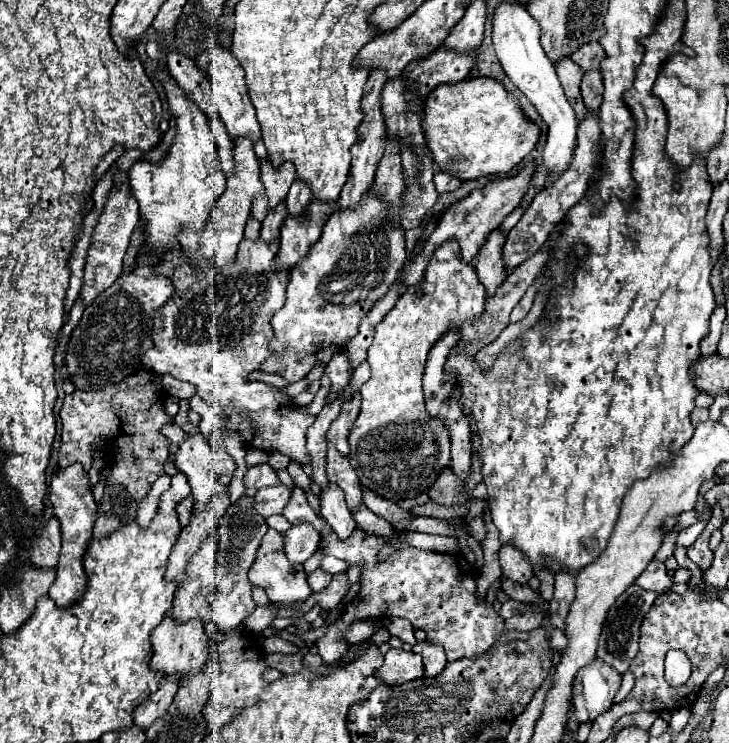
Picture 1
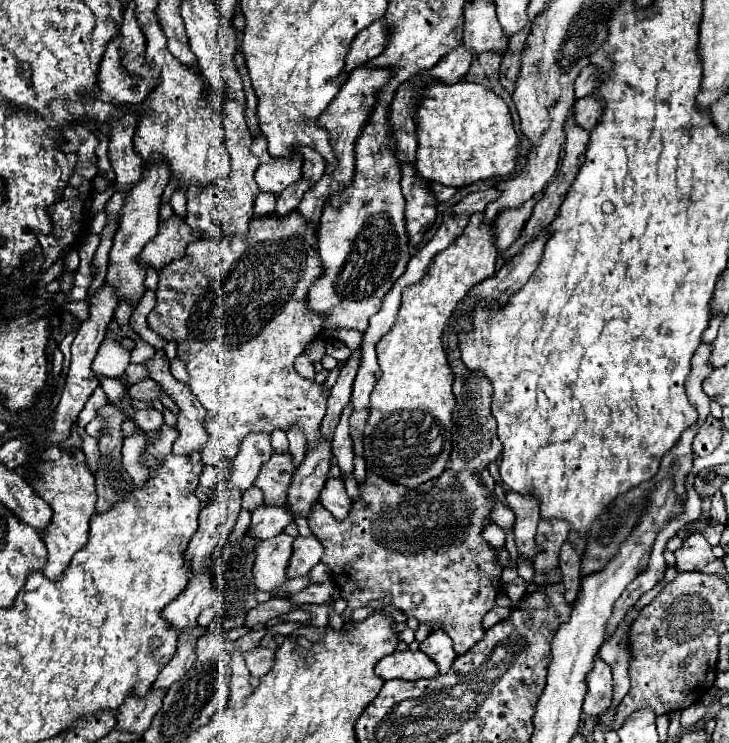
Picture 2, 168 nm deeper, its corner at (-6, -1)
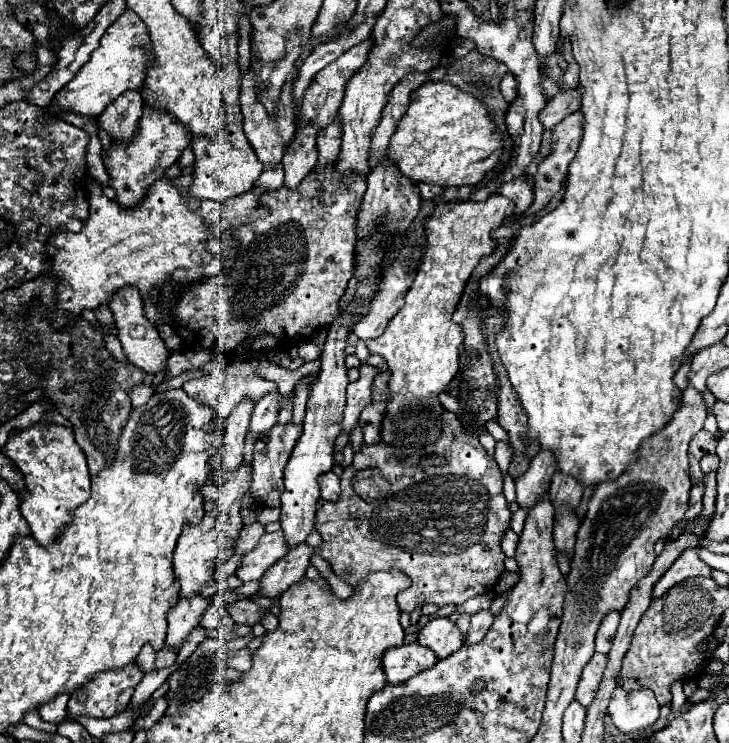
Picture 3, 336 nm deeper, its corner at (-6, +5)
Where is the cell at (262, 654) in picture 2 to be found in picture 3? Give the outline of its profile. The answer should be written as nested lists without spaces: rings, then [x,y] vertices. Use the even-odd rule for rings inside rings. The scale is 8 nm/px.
[[[247,648],[237,650],[237,652],[225,652],[225,664],[233,670],[245,672],[251,666],[251,652]]]

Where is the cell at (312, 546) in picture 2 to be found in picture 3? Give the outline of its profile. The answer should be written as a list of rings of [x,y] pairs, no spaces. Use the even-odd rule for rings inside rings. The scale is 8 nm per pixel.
[[[307,544],[289,550],[281,560],[277,560],[277,564],[273,564],[265,572],[265,576],[261,578],[259,594],[267,598],[279,598],[289,586],[293,586],[305,576],[311,554],[313,548]]]

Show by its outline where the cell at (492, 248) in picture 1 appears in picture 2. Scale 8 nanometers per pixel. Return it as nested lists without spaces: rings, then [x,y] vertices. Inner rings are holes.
[[[529,200],[521,210],[505,210],[505,214],[501,214],[497,222],[493,222],[495,246],[501,254],[519,238],[525,222],[529,220],[529,214],[533,212],[533,206],[535,206],[535,200]]]

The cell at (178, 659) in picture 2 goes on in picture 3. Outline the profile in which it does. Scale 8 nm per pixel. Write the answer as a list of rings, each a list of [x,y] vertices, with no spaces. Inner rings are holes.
[[[193,594],[189,598],[179,598],[179,602],[169,608],[167,612],[167,622],[169,622],[169,630],[167,630],[167,644],[179,652],[185,636],[199,626],[199,618],[205,614],[205,610],[209,608],[211,600],[201,596],[201,594]]]

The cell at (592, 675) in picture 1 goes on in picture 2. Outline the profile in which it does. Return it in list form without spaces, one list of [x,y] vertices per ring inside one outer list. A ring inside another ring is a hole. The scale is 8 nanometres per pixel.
[[[597,658],[593,670],[587,676],[587,696],[583,702],[583,712],[589,716],[603,714],[613,700],[613,682],[609,664]]]

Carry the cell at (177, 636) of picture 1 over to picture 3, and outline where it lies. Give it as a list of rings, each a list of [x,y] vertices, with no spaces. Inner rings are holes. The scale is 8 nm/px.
[[[207,512],[199,524],[188,525],[185,526],[185,532],[181,532],[177,546],[175,546],[175,554],[173,554],[173,568],[175,568],[179,588],[181,588],[181,596],[197,594],[197,592],[201,592],[201,588],[205,584],[209,584],[213,580],[215,564],[217,564],[217,556],[219,556],[219,542],[223,538],[221,526],[215,522],[215,514],[211,514],[211,512]]]

